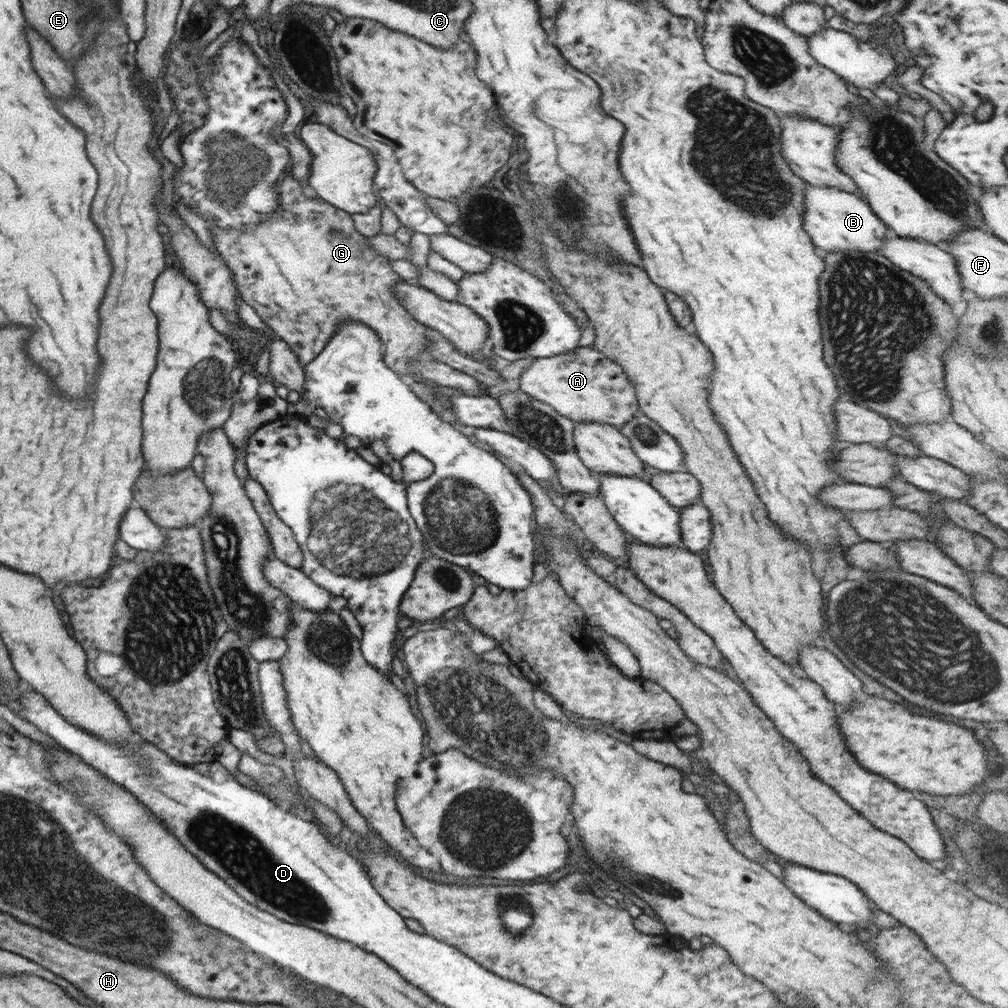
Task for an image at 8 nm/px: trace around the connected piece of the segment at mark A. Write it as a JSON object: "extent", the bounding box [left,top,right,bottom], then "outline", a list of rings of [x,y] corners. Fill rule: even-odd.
{"extent":[519,346,641,427],"outline":[[[577,346],[557,356],[532,360],[522,369],[519,388],[527,395],[549,404],[562,416],[577,422],[597,422],[620,427],[641,414],[633,384],[622,367],[592,346]]]}

